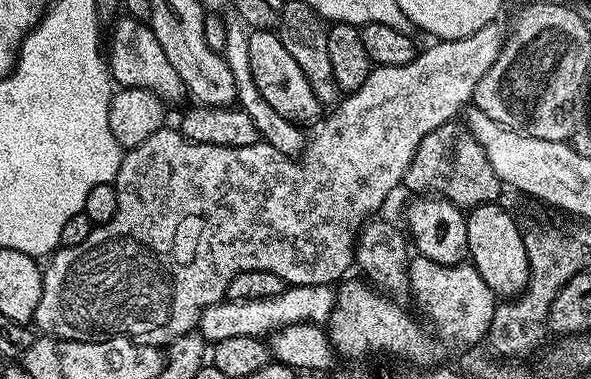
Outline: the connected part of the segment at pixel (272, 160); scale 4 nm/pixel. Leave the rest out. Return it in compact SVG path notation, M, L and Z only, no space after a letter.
M499 20L491 21L489 25L482 27L482 31L474 31L474 35L462 39L437 40L425 53L424 50L417 52L416 58L402 67L375 66L366 79L366 83L362 83L362 87L358 87L358 91L347 94L329 112L333 113L329 117L327 114L319 122L320 130L313 137L311 134L299 159L287 157L285 153L278 151L278 147L270 147L263 143L252 146L214 146L188 141L176 127L172 127L172 129L165 127L154 131L154 135L150 135L150 139L146 139L146 143L138 143L138 147L124 153L114 182L118 191L118 211L114 211L114 219L110 219L110 223L92 228L90 235L86 235L86 243L78 243L78 247L69 249L57 248L47 262L49 265L43 266L42 299L38 299L34 318L35 328L41 334L60 337L63 341L128 337L131 341L137 341L143 345L167 347L199 326L200 316L202 311L206 311L206 307L217 305L219 301L227 298L230 279L234 279L234 275L238 275L242 271L270 271L270 275L278 275L289 286L332 285L339 282L345 276L343 273L348 268L350 270L353 268L356 238L364 222L373 215L379 214L376 212L383 207L384 200L396 188L398 190L401 188L406 171L424 136L430 131L442 127L447 121L453 120L457 116L455 113L460 108L463 110L471 102L478 79L482 79L482 75L490 69L494 59L498 59L506 36L505 26L503 29L500 24Z

